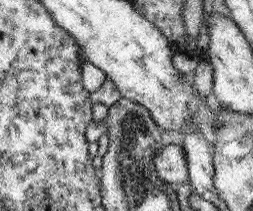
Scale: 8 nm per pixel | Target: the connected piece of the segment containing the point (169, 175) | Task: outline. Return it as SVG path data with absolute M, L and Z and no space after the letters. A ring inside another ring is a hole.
M177 141L169 146L164 146L152 161L157 175L174 186L188 182L188 165L184 158L184 150Z

